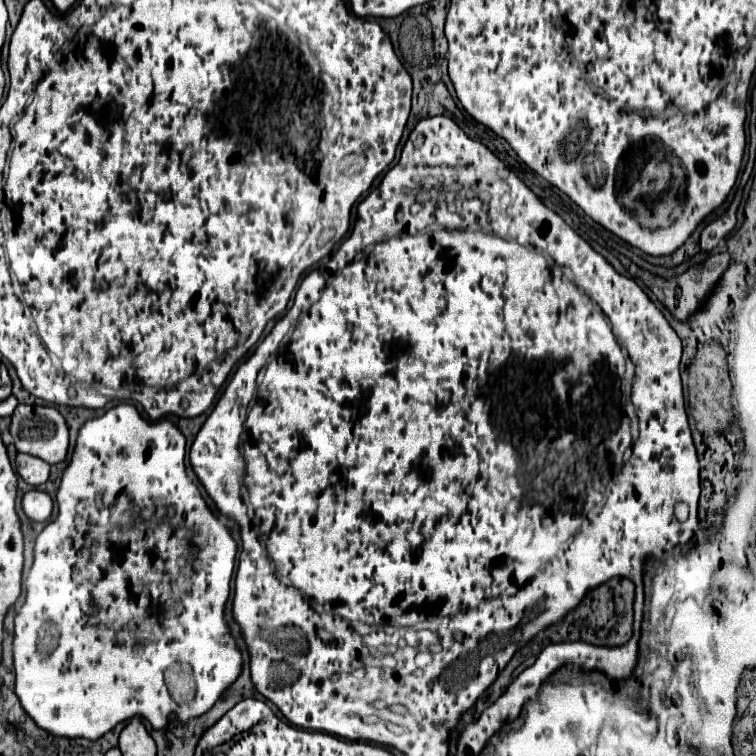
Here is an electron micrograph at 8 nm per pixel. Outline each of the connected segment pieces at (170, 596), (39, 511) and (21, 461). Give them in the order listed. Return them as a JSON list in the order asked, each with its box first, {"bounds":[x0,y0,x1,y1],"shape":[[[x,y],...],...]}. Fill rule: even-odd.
[{"bounds":[14,404,242,740],"shape":[[[118,404],[110,408],[104,416],[90,420],[78,434],[76,450],[72,462],[64,470],[62,484],[58,488],[58,516],[40,532],[34,548],[34,566],[26,578],[26,602],[16,614],[14,628],[14,668],[16,668],[16,692],[22,702],[22,708],[48,732],[66,738],[90,738],[98,740],[108,730],[112,730],[118,722],[128,720],[132,716],[144,716],[150,720],[154,728],[164,728],[170,716],[178,716],[178,720],[186,722],[188,718],[202,716],[208,712],[220,694],[238,678],[242,656],[232,642],[230,630],[224,624],[224,604],[230,594],[230,578],[234,570],[236,542],[232,540],[228,528],[216,520],[216,516],[206,506],[200,490],[186,474],[184,466],[186,456],[186,440],[182,432],[168,420],[162,422],[146,422],[132,404]],[[174,512],[174,524],[180,526],[176,532],[170,528],[170,518]],[[146,522],[152,524],[150,530],[134,532],[136,524]],[[124,542],[122,550],[114,546]],[[100,558],[110,566],[90,566],[102,564]]]},{"bounds":[22,490,54,522],"shape":[[[42,490],[26,492],[22,506],[24,506],[24,512],[36,522],[48,520],[54,512],[54,500],[50,498],[48,492],[42,492]]]},{"bounds":[16,454,50,486],"shape":[[[18,454],[16,468],[20,478],[24,478],[30,486],[40,486],[50,478],[50,464],[30,454]]]}]

